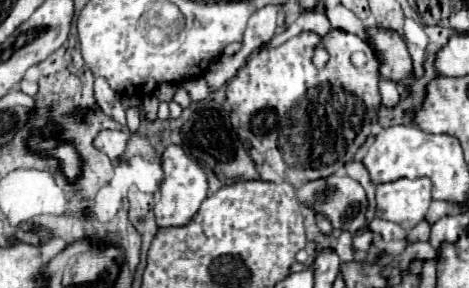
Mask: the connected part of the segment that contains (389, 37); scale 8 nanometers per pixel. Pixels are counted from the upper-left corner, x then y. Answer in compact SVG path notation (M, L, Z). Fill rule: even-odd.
M376 25L368 27L370 43L376 45L376 49L382 53L380 59L380 75L402 83L404 77L412 73L412 59L408 55L404 39L394 31L384 31Z

